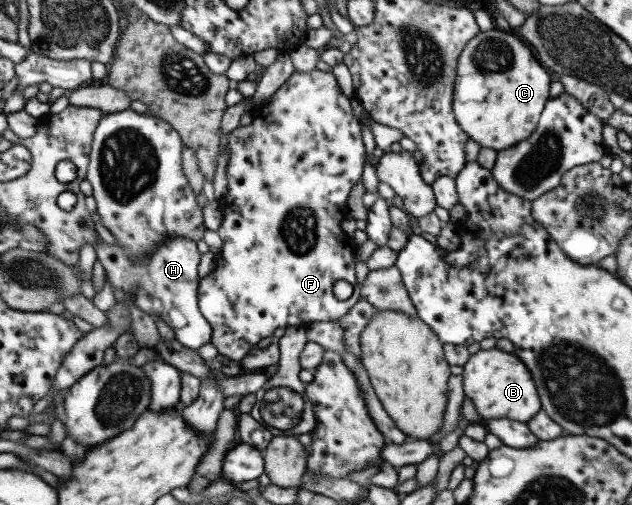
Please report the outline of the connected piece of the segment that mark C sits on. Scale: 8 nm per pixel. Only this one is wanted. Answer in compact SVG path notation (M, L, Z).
M496 28L479 32L459 54L456 73L452 109L457 124L466 131L470 139L482 147L501 151L531 137L549 99L551 75L533 57L531 47L525 45L523 39L513 32L508 33Z

